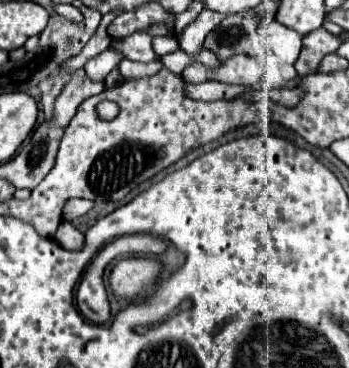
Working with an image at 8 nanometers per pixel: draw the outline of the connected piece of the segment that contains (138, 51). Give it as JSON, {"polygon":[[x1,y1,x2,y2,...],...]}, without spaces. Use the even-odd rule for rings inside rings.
{"polygon":[[137,32,137,34,131,34,127,38,121,38,121,40,113,40,111,42,111,48,119,54,123,54,123,58,147,58,153,60,155,58,155,52,153,52,153,46,151,46,151,34,145,34,145,32]]}

